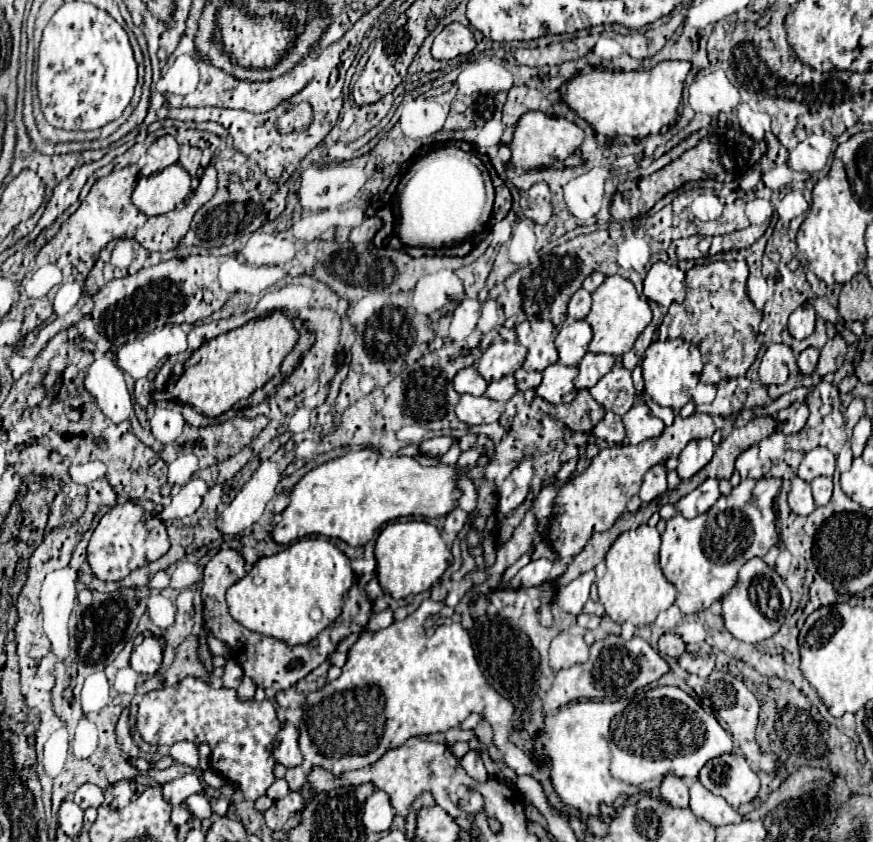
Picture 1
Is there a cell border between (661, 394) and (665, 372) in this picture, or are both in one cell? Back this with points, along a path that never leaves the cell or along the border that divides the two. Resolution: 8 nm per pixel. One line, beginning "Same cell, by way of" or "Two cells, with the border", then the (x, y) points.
Same cell, by way of (666, 383)

